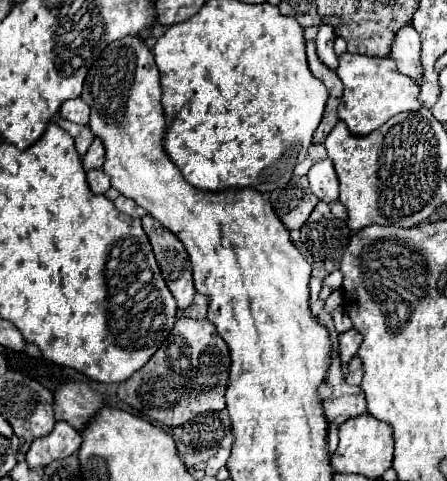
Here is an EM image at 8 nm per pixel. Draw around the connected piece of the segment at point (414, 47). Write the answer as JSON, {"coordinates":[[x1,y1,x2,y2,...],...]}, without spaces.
{"coordinates":[[404,26,402,30,398,30,394,38,392,58,396,60,398,70,412,80,420,80,424,76,420,52,422,52,422,42,420,42,420,34,414,28]]}

